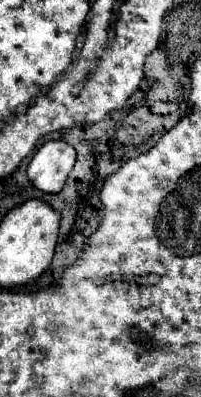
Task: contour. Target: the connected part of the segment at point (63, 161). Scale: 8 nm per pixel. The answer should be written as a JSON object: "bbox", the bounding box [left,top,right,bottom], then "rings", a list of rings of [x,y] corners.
{"bbox":[27,140,75,192],"rings":[[[63,140],[41,144],[29,162],[27,176],[31,184],[43,192],[59,192],[75,164],[75,148]]]}

